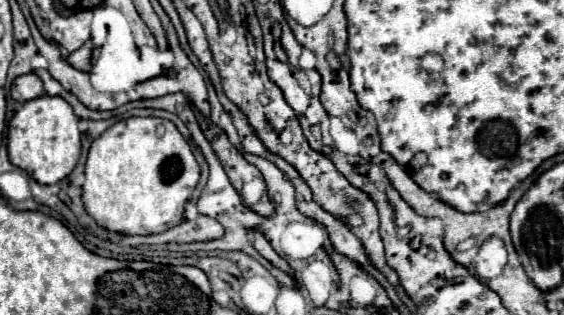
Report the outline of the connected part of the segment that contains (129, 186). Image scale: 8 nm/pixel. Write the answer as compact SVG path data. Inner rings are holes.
M128 118L100 134L88 152L82 202L98 226L118 234L158 234L184 220L184 204L200 178L188 142L170 120Z

